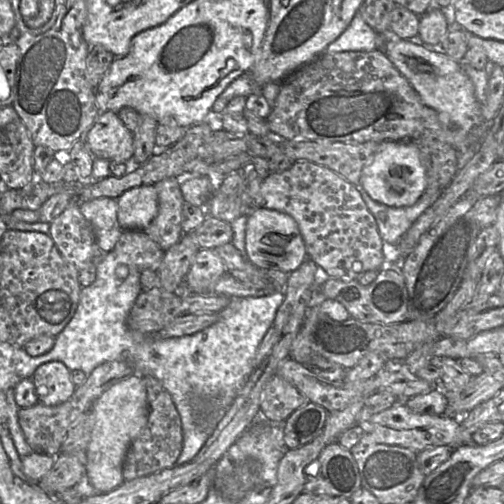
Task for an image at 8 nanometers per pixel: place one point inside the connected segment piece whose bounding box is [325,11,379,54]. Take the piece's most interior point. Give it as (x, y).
(358, 36)

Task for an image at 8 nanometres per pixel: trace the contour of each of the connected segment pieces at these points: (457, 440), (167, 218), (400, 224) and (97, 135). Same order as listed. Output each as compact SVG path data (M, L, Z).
M398 402L391 408L373 415L368 423L357 425L361 425L364 433L370 433L378 443L401 446L417 453L441 445L456 448L464 444L472 444L471 434L462 428L458 417L417 414L403 402Z
M167 178L155 184L158 194L158 213L144 230L159 247L166 251L182 238L182 209L185 203L182 192L182 178Z
M364 189L360 191L367 208L376 220L382 241L390 246L397 245L418 217L440 197L440 191L424 192L411 206L392 207L374 201Z
M101 112L84 138L95 158L131 164L134 134L124 125L118 113Z

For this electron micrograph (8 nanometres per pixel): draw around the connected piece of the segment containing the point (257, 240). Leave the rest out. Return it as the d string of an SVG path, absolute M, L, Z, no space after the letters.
M257 208L248 215L245 249L248 260L265 271L280 270L290 274L307 258L305 243L297 222L284 212L266 208Z

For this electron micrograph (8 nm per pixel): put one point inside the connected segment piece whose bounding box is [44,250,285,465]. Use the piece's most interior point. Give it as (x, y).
(204, 372)

